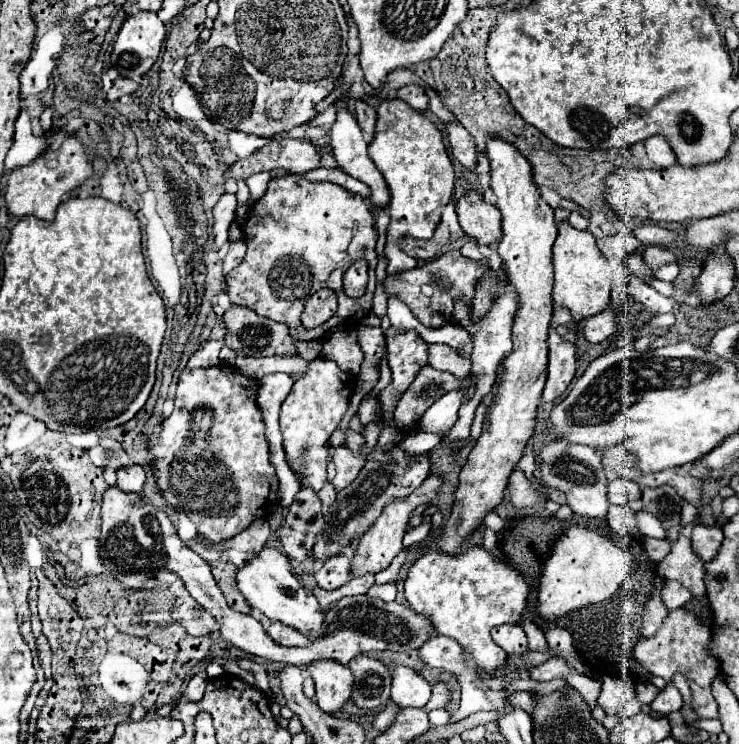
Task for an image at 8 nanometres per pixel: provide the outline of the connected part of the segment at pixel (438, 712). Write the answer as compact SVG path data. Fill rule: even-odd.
M434 709L428 713L431 725L444 725L449 722L450 714L446 709Z

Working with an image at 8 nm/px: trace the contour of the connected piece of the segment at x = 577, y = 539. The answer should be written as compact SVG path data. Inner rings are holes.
M580 526L566 528L552 544L550 554L544 562L536 614L546 622L554 622L572 610L604 602L614 592L618 592L620 584L630 574L632 564L634 558L624 548L614 544L610 538Z

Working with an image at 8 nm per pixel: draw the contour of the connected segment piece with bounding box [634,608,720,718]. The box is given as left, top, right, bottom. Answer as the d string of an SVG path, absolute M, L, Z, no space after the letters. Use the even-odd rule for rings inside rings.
M678 608L670 612L666 622L654 636L636 644L634 656L646 670L650 670L654 676L660 676L668 682L676 672L682 672L690 682L694 712L700 718L718 718L718 704L714 702L710 684L714 676L720 674L720 660L710 652L708 648L710 642L712 642L712 628L702 624L698 618L694 618L692 612Z

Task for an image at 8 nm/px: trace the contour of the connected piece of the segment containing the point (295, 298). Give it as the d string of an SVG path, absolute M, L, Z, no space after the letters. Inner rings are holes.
M286 174L280 178L272 178L268 182L266 194L254 204L250 216L242 224L242 232L244 232L244 240L248 244L246 256L244 256L242 264L236 266L226 276L228 296L234 304L248 306L260 316L266 316L276 322L284 322L296 340L322 340L322 338L326 338L326 334L332 334L336 330L354 330L362 322L362 318L370 312L372 296L374 296L374 288L376 288L376 276L374 276L376 250L374 248L378 242L378 230L376 230L374 216L362 196L352 194L336 184L306 182L298 174ZM360 258L364 258L370 266L368 288L366 288L364 296L348 298L342 290L342 276ZM330 274L332 274L332 290L338 296L338 312L318 328L306 330L300 324L300 312L304 308L304 300L308 296L312 296L314 292L318 292L322 286L326 286Z

